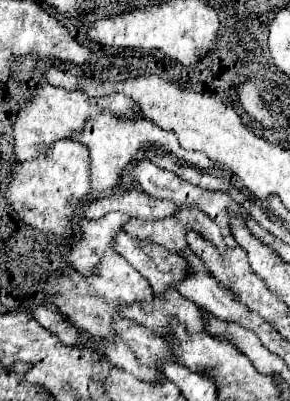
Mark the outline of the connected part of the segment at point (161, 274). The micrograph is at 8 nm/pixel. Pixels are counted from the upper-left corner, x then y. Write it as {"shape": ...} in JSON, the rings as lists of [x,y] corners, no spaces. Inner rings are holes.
{"shape":[[[119,231],[115,235],[115,247],[113,247],[123,259],[129,261],[131,267],[135,267],[153,287],[153,291],[165,291],[167,287],[175,287],[175,283],[185,277],[187,263],[181,261],[183,267],[173,267],[175,255],[171,255],[165,247],[157,247],[155,243],[141,241],[137,237],[127,235],[125,231]]]}

